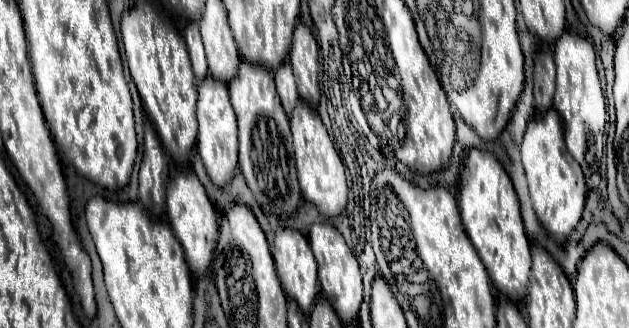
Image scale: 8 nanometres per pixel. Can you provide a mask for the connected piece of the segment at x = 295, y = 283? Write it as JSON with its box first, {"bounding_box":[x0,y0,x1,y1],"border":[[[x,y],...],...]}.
{"bounding_box":[272,228,318,312],"border":[[[278,228],[276,230],[276,238],[274,238],[274,244],[272,244],[272,256],[274,256],[274,262],[276,262],[276,270],[278,270],[278,278],[282,282],[282,288],[284,292],[288,294],[288,298],[296,300],[298,306],[306,312],[310,312],[312,304],[314,304],[314,298],[318,294],[318,272],[316,272],[316,260],[314,260],[314,254],[310,252],[310,244],[308,240],[298,232],[298,230],[292,230],[292,228]]]}

